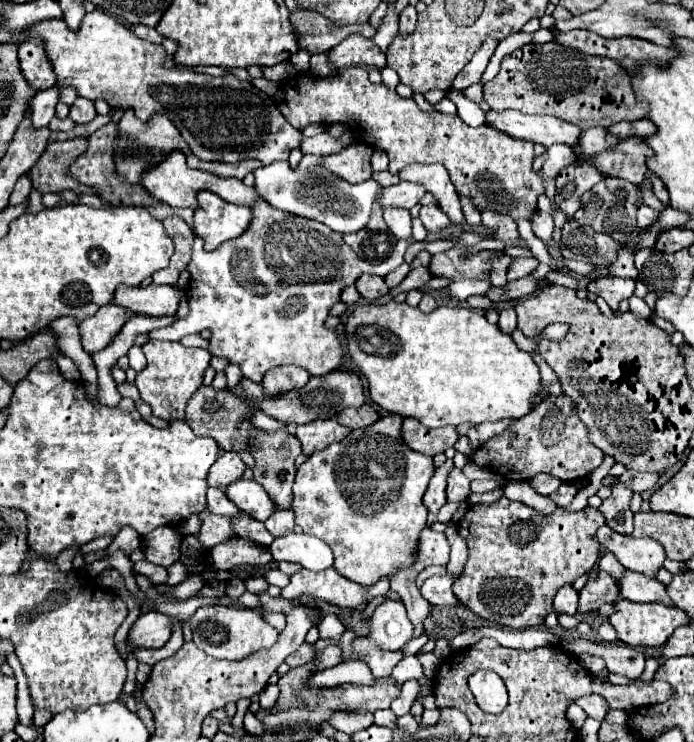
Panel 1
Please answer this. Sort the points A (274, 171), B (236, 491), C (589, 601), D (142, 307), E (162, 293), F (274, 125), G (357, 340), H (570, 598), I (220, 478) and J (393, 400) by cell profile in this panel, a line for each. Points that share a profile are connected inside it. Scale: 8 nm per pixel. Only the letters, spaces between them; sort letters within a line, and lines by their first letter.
A
B
C
D E
F
G J
H
I

